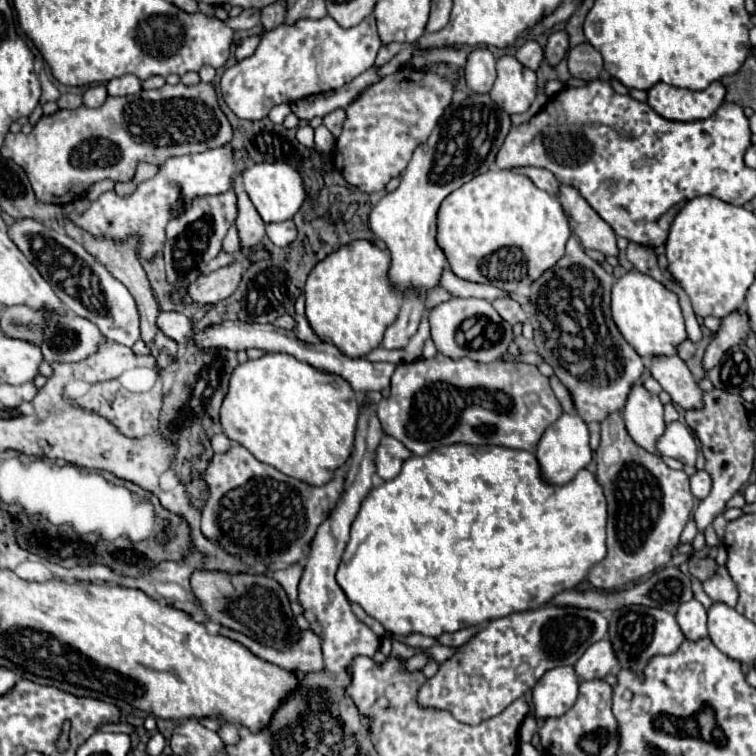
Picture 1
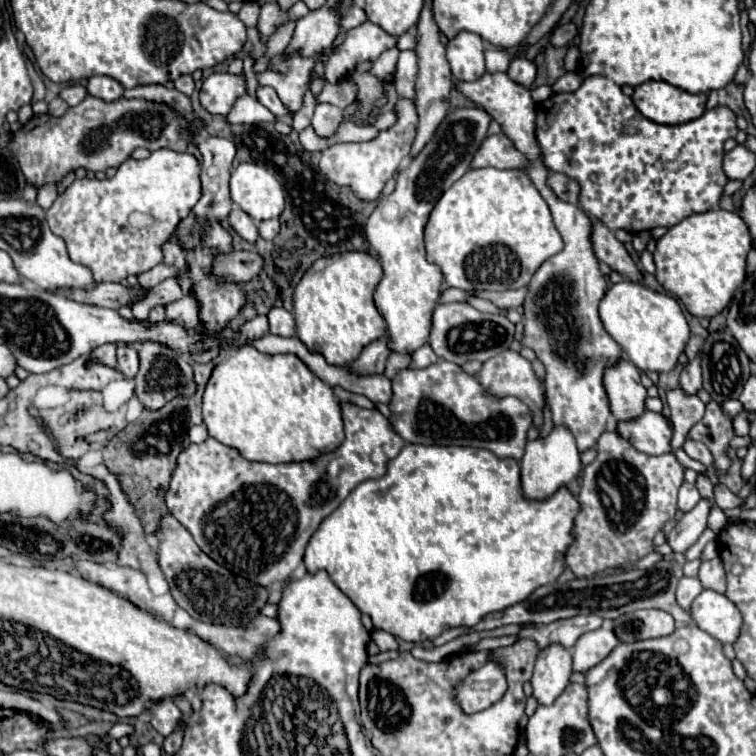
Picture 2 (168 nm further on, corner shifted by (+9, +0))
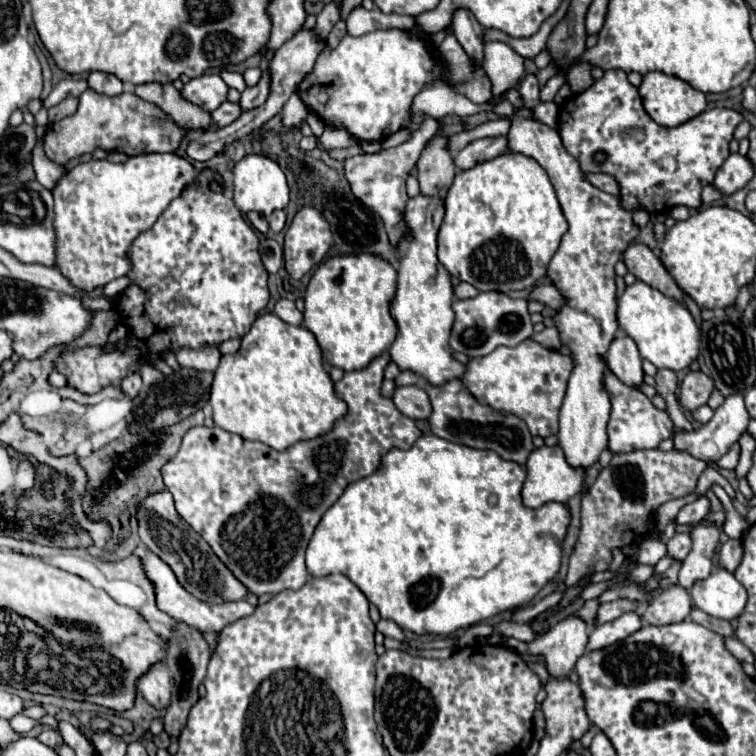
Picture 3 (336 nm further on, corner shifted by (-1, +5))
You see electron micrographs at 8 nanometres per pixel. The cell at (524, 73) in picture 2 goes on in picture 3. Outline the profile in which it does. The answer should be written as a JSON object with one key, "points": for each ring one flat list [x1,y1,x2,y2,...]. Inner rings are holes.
{"points":[[528,74,528,76,520,82,518,90,520,90,520,96,522,96,522,100,524,100,524,104,526,104,528,108,534,108,534,106,540,102,540,98,538,98,540,86,538,86,538,78,536,78,534,74]]}

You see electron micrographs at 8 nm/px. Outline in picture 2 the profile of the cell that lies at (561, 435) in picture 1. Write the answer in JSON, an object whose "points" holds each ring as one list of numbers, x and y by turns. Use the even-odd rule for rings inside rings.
{"points":[[554,427,546,439,536,439,526,445,526,453,520,461,522,469,522,493,526,499,542,501,554,495,560,487,568,485,582,471,580,453,576,449,574,435,566,427]]}

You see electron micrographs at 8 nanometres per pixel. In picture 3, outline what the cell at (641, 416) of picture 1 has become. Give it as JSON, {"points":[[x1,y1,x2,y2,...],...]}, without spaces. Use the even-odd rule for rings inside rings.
{"points":[[618,334,614,342,608,348,606,364,610,372,630,388,640,388,644,384,644,372,642,372,642,358,638,354,638,348,634,340,626,334]]}

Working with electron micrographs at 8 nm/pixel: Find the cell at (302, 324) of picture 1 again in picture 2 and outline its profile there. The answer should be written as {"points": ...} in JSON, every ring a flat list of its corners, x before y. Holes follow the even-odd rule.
{"points":[[274,307,268,313,268,323,270,323,270,333,280,335,280,337,292,337,296,333,294,327,294,317,288,313,284,307]]}

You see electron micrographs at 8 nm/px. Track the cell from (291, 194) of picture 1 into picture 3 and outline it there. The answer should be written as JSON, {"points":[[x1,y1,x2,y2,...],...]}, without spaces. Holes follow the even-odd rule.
{"points":[[258,154,244,156,234,168,232,182,234,182,234,202,244,214,250,210,256,210,264,216,270,216,274,210,286,208,286,204,290,200,290,188,288,188,284,172,268,156,258,156]]}

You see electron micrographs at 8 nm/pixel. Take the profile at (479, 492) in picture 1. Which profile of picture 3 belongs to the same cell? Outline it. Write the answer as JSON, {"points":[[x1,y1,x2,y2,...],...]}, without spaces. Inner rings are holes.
{"points":[[424,434,414,442,410,450,398,450,398,448,390,450,382,458,382,468,378,472,350,484,344,490,344,494,338,498,338,502,332,508,328,508,328,512,322,516,308,544,306,568,312,576,328,576,334,572,346,574,364,592,364,596,380,610,382,618,394,620,402,630,410,630,414,634,428,632,428,634,448,636,460,628,468,628,472,624,500,616,502,612,520,608,528,604,558,574,560,560,562,560,562,542,570,526,570,510,562,502,548,502,540,508,526,508,522,504,522,494,520,494,524,480,526,480,524,466,504,460,500,454,492,450,476,450,456,442,442,440,434,434]]}

